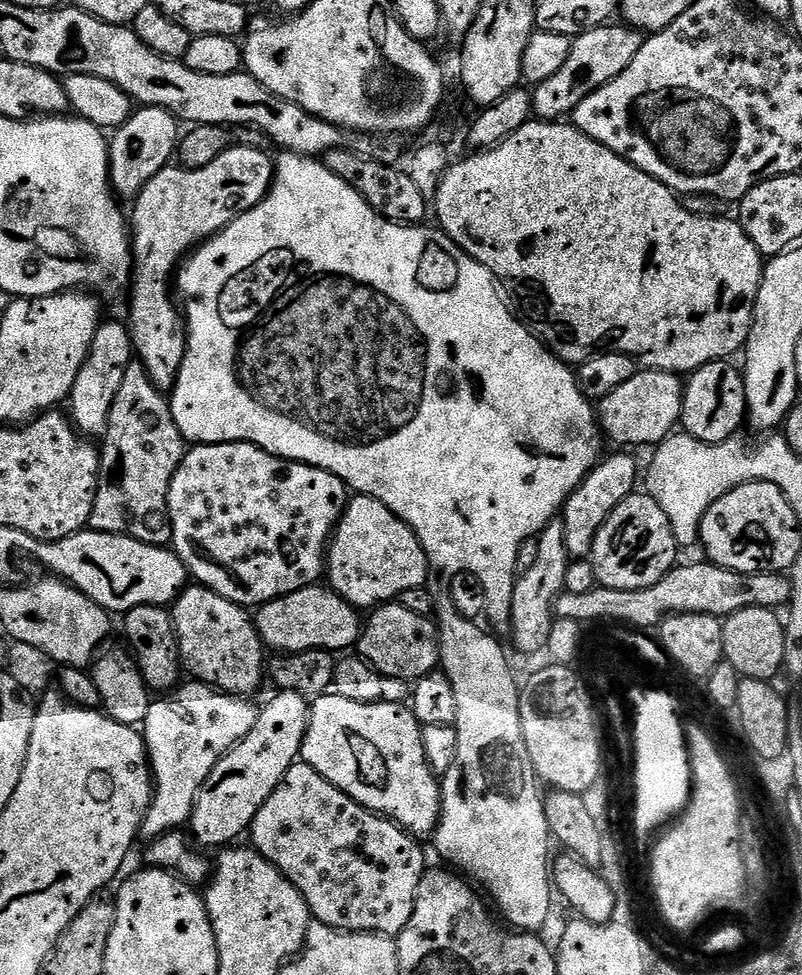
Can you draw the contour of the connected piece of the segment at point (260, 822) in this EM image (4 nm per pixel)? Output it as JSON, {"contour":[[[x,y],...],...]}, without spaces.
{"contour":[[[297,762],[294,766],[290,766],[290,770],[286,770],[284,781],[276,787],[274,794],[270,794],[270,798],[266,798],[266,806],[262,806],[262,810],[258,810],[250,829],[251,836],[251,847],[259,852],[261,856],[265,856],[300,891],[302,898],[306,898],[308,909],[312,911],[312,918],[315,923],[325,924],[341,932],[370,932],[377,936],[387,936],[389,938],[395,938],[399,936],[402,930],[406,930],[406,922],[410,922],[410,914],[414,914],[414,906],[418,898],[418,886],[422,882],[426,871],[424,852],[420,849],[421,841],[404,831],[394,821],[379,816],[377,812],[371,812],[368,808],[363,808],[358,802],[354,802],[354,798],[350,798],[345,792],[335,788],[329,780],[322,778],[318,774],[318,770],[314,770],[310,765]]]}

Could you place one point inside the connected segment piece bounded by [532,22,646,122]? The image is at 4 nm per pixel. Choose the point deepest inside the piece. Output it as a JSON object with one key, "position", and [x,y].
{"position":[597,56]}

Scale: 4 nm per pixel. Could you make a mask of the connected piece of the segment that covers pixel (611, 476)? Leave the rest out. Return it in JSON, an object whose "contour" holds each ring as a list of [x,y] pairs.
{"contour":[[[627,451],[617,452],[620,452],[617,456],[605,455],[564,504],[562,519],[566,530],[566,550],[572,560],[586,560],[591,557],[594,538],[598,538],[598,530],[602,530],[606,518],[610,518],[610,514],[627,496],[637,491],[636,475],[639,472],[641,475],[641,465],[639,468],[635,458],[624,453]]]}

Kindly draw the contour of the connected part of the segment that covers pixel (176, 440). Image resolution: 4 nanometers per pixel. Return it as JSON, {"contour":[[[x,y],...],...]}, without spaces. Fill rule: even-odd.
{"contour":[[[129,364],[126,374],[122,374],[122,386],[118,386],[114,406],[110,408],[108,429],[102,437],[100,485],[94,498],[94,510],[88,519],[91,531],[129,536],[147,544],[171,545],[172,523],[168,517],[168,491],[185,451],[186,441],[174,422],[169,397],[156,388],[143,364]]]}

